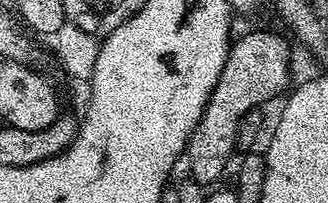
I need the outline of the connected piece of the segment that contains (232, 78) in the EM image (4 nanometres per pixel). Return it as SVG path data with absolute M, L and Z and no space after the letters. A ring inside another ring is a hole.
M251 31L232 42L227 50L225 69L221 69L221 77L217 77L207 108L201 113L201 121L197 121L197 129L193 129L187 142L185 164L191 170L190 178L194 182L215 185L211 183L222 177L231 154L236 154L239 119L245 117L245 113L262 108L262 103L269 102L274 95L282 96L290 75L291 51L281 36L271 31Z

